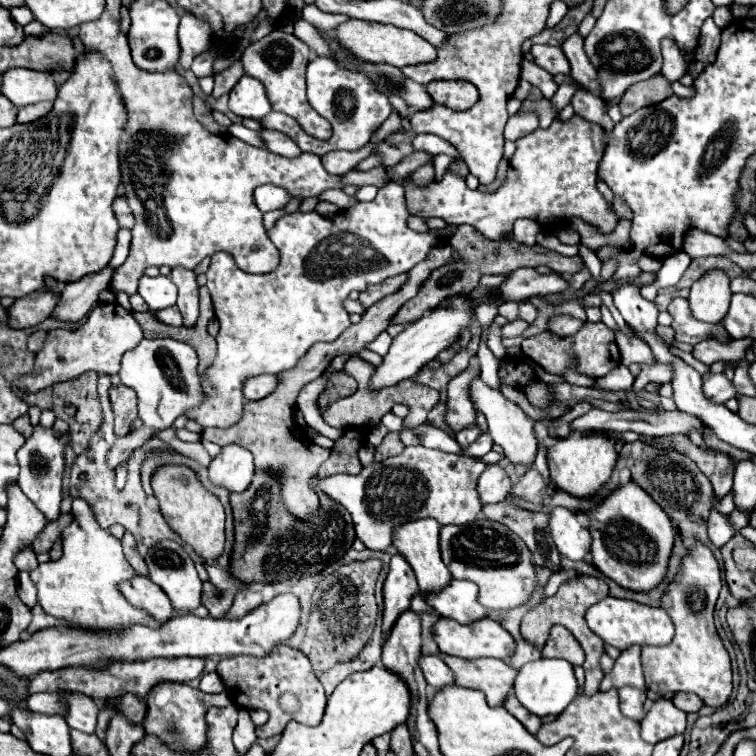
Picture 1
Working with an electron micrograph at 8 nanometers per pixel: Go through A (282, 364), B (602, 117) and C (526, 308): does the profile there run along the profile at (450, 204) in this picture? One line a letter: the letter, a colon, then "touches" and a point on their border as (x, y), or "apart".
A: touches (404, 198)
B: touches (590, 121)
C: apart

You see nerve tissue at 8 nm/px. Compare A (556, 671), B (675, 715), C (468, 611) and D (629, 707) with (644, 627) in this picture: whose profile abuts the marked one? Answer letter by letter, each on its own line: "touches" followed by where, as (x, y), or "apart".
A: apart
B: apart
C: apart
D: apart

